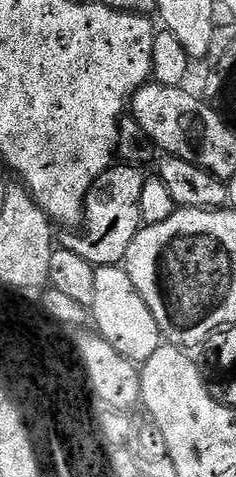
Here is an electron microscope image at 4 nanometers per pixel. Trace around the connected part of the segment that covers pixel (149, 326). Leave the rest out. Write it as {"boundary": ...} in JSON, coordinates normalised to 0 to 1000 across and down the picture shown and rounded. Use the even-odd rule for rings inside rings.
{"boundary":[[[441,553],[407,560],[394,633],[377,654],[390,673],[436,704],[504,742],[568,763],[602,763],[686,727],[691,711],[665,671],[648,667],[631,642],[614,642],[614,625],[581,616],[581,600],[564,600],[564,583],[547,583],[534,560],[500,553]]]}

